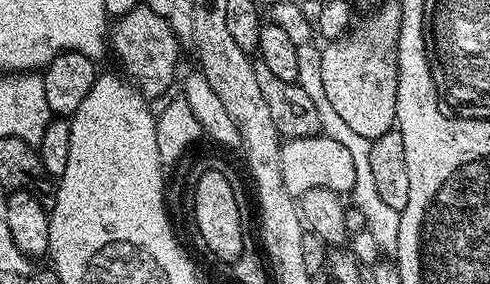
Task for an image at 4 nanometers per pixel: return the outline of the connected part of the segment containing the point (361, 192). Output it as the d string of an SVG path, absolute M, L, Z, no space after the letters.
M312 42L296 45L298 50L298 78L296 83L300 85L302 90L306 90L306 94L310 94L310 99L313 100L314 106L318 106L323 135L334 138L334 142L342 142L342 146L346 146L346 150L350 150L350 154L354 158L354 186L350 193L350 199L352 199L351 203L358 210L362 210L362 214L366 218L366 229L370 231L371 236L375 237L381 253L395 253L398 246L400 212L394 210L394 206L386 206L386 202L382 202L382 197L378 195L378 189L374 182L374 173L370 171L372 141L359 135L357 131L350 130L350 127L346 126L345 119L330 106L330 101L326 98L325 83L322 82L323 54L321 49L319 47L315 48L314 45L315 43Z

